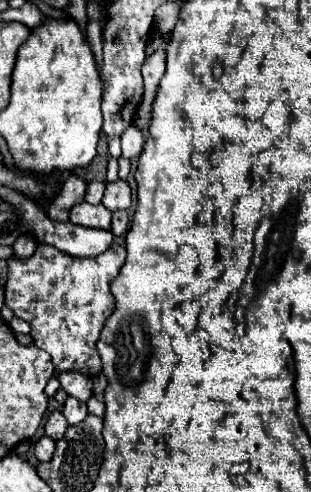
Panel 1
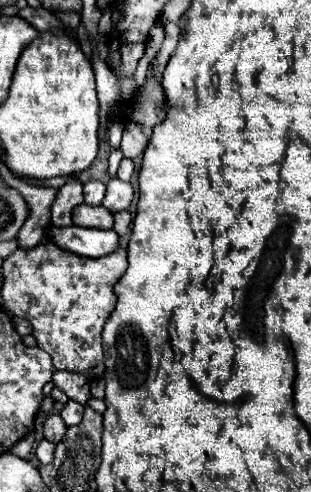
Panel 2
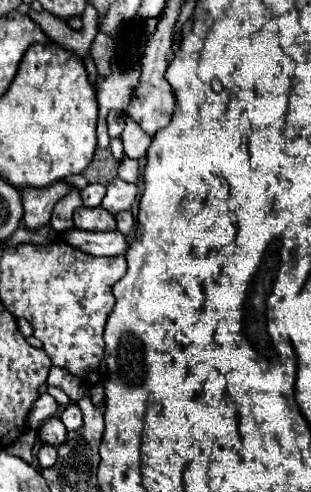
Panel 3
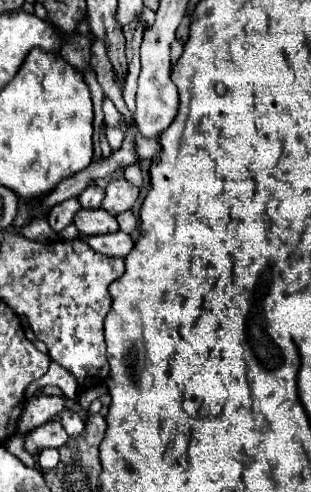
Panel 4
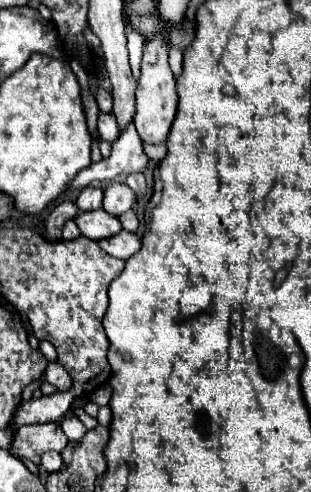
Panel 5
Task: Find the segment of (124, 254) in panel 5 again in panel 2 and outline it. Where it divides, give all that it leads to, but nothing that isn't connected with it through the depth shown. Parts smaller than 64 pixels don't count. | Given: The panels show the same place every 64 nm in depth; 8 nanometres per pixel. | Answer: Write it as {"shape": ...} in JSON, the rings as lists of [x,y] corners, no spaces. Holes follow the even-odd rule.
{"shape":[[[50,226],[50,238],[60,248],[76,252],[78,256],[88,256],[88,258],[100,258],[120,248],[120,236],[114,230],[94,230],[94,228],[86,230],[80,226],[66,226],[66,228]]]}

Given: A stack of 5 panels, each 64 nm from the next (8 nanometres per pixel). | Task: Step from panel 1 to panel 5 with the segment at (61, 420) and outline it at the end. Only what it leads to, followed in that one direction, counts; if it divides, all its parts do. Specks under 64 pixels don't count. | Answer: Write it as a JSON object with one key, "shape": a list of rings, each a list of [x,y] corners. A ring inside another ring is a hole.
{"shape":[[[28,424],[20,426],[10,442],[10,454],[16,458],[28,458],[34,464],[40,464],[40,456],[44,452],[62,452],[68,440],[60,428],[60,424]]]}

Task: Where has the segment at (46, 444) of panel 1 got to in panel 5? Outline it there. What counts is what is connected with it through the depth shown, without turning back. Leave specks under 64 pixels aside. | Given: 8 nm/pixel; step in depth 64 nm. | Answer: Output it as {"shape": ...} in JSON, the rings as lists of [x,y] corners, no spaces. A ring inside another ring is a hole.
{"shape":[[[46,452],[42,456],[42,466],[46,468],[46,472],[58,472],[62,468],[62,456],[56,454],[56,452]]]}

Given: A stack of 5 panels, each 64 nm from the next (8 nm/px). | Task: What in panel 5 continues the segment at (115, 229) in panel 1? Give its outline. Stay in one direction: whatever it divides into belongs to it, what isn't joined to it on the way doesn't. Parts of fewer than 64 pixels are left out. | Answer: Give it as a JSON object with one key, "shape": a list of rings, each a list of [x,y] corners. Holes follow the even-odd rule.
{"shape":[[[128,210],[128,212],[124,212],[122,216],[118,216],[120,218],[120,222],[122,222],[122,228],[124,230],[128,230],[128,232],[136,232],[138,230],[138,226],[140,226],[140,222],[138,222],[138,216],[136,216],[136,212],[134,210]]]}

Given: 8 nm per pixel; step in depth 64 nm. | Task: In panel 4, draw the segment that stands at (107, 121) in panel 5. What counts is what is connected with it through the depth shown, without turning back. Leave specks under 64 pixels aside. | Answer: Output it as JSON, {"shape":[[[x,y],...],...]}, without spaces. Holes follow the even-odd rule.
{"shape":[[[104,124],[104,134],[106,134],[110,146],[112,146],[114,150],[118,150],[120,144],[122,144],[122,138],[124,138],[124,130],[118,128],[118,126],[106,126],[106,124]]]}

